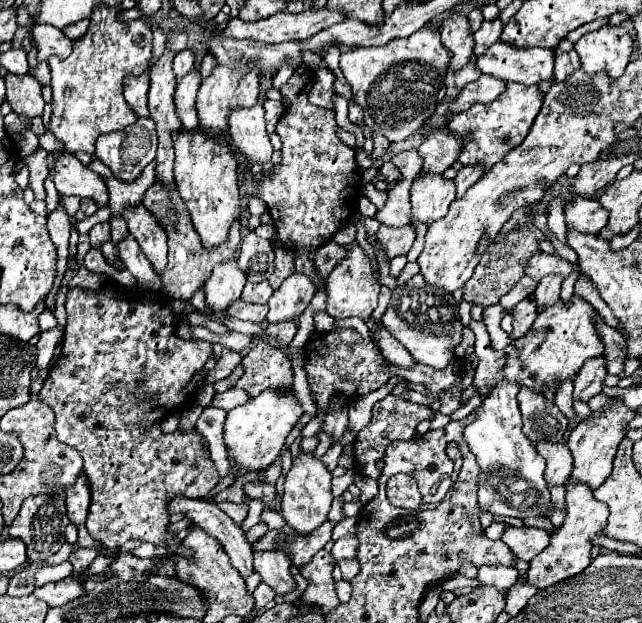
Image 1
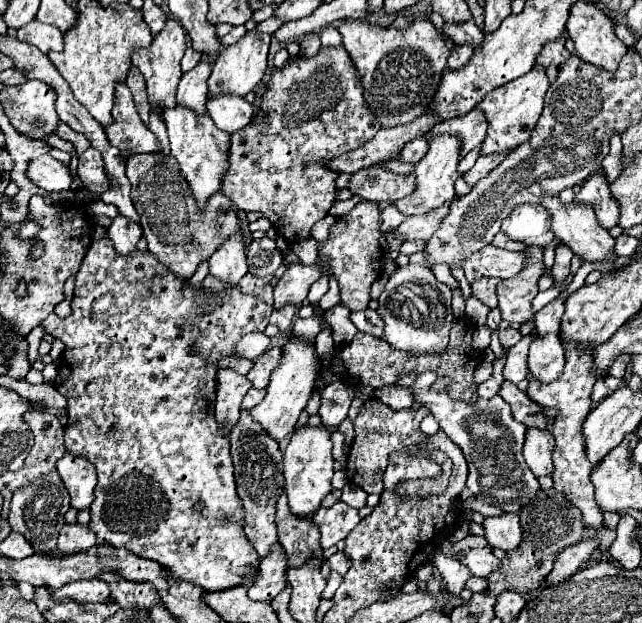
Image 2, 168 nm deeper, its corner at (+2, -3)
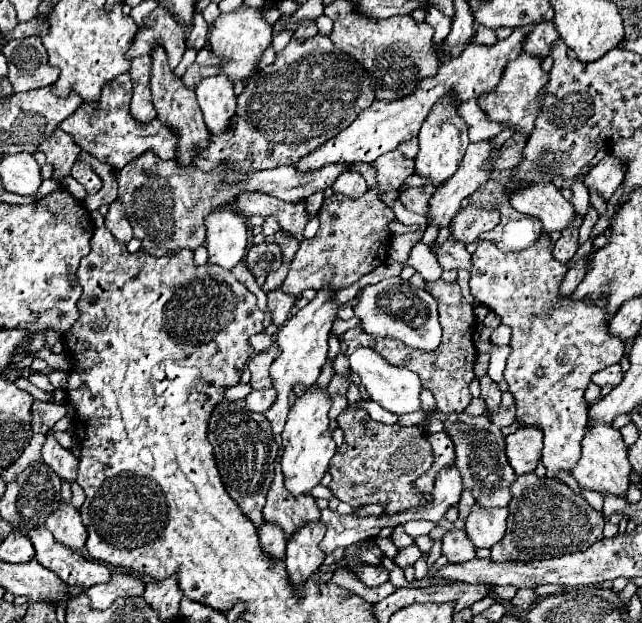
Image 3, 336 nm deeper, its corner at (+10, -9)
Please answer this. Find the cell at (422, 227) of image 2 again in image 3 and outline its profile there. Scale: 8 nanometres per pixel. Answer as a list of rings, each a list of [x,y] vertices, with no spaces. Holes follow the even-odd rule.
[[[489,141],[471,143],[465,151],[465,157],[461,159],[461,167],[449,179],[449,183],[443,183],[437,187],[437,191],[429,199],[429,215],[427,225],[447,227],[449,219],[461,209],[461,201],[469,195],[481,189],[489,179],[491,171],[487,165],[487,159],[493,157],[497,149],[491,149]]]

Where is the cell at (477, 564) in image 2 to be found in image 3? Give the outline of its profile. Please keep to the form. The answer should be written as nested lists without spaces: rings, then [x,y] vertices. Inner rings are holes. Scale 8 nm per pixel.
[[[451,529],[445,533],[443,537],[443,555],[451,561],[451,563],[467,563],[471,561],[475,555],[475,547],[473,543],[467,539],[465,531],[459,531],[459,529]]]

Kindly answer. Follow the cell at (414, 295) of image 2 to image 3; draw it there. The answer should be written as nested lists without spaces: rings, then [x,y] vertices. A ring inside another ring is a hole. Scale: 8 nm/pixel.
[[[401,277],[383,279],[375,285],[367,285],[359,295],[359,305],[353,307],[361,319],[363,331],[375,337],[393,337],[409,347],[431,353],[441,343],[441,325],[437,315],[437,301],[425,289],[403,281]]]

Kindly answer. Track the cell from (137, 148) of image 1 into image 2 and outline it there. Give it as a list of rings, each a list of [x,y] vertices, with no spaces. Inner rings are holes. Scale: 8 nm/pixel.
[[[93,147],[87,149],[79,157],[77,175],[81,177],[81,183],[85,185],[85,189],[89,189],[93,193],[105,193],[109,189],[109,179],[107,179],[105,169],[103,169],[103,157]]]

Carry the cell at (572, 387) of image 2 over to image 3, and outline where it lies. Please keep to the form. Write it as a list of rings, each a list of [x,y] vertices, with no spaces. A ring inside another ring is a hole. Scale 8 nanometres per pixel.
[[[541,233],[539,241],[537,241],[535,245],[531,245],[529,249],[517,251],[517,253],[503,253],[503,251],[497,249],[495,243],[483,241],[483,243],[477,247],[477,251],[473,253],[473,271],[471,271],[471,281],[469,281],[469,285],[471,285],[473,297],[475,297],[479,303],[487,305],[493,313],[497,313],[497,315],[501,317],[501,323],[509,325],[511,331],[513,331],[513,335],[511,335],[511,349],[513,349],[513,351],[511,351],[509,359],[507,359],[505,381],[507,381],[509,391],[511,391],[511,395],[515,397],[515,403],[517,403],[517,421],[525,421],[527,425],[535,425],[535,427],[539,427],[539,429],[543,431],[543,445],[545,445],[545,447],[543,447],[541,463],[543,463],[543,467],[547,469],[547,477],[551,477],[551,479],[563,483],[563,481],[557,477],[557,473],[561,473],[561,471],[571,473],[571,469],[573,469],[573,467],[577,465],[577,461],[581,459],[581,441],[583,441],[583,435],[585,435],[587,411],[589,411],[589,405],[587,405],[587,401],[583,399],[583,393],[585,393],[587,385],[591,383],[591,375],[593,375],[595,371],[601,371],[603,367],[609,367],[609,365],[615,365],[615,363],[621,361],[621,357],[623,357],[623,353],[625,353],[625,343],[623,343],[621,339],[609,335],[607,323],[605,323],[605,311],[601,311],[601,307],[585,307],[585,303],[577,303],[577,301],[573,301],[573,299],[569,299],[569,297],[559,297],[559,283],[561,283],[561,279],[563,279],[565,273],[567,273],[567,265],[557,263],[557,261],[553,259],[553,255],[551,255],[551,249],[553,249],[553,243],[549,241],[549,235],[545,235],[545,233]]]

